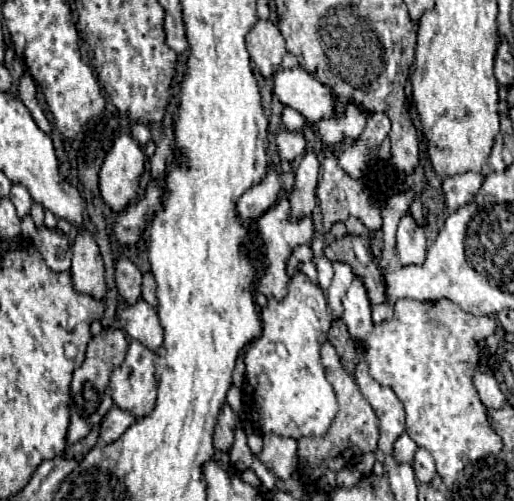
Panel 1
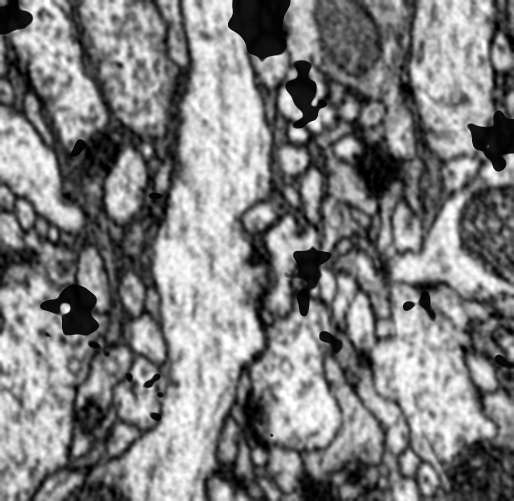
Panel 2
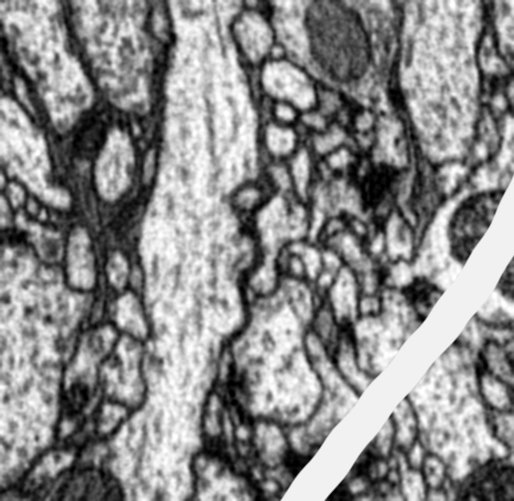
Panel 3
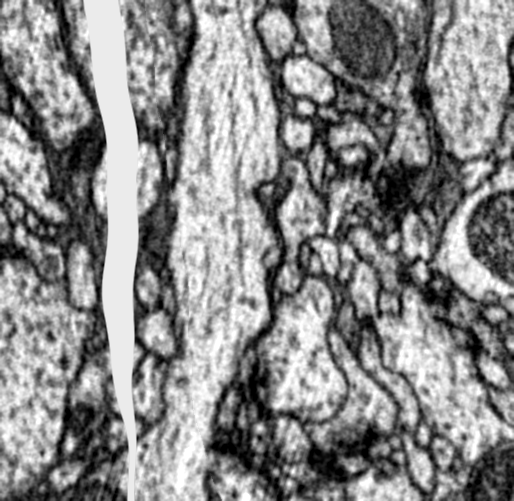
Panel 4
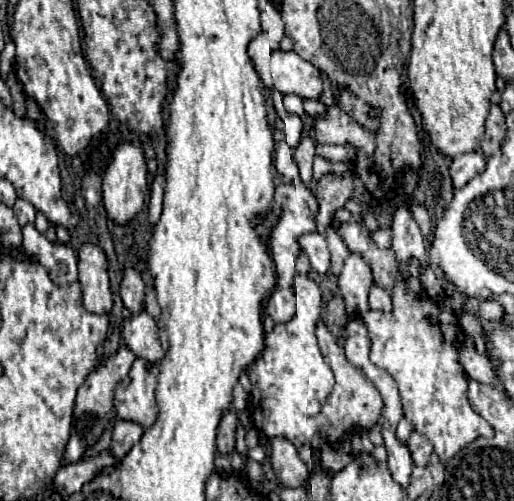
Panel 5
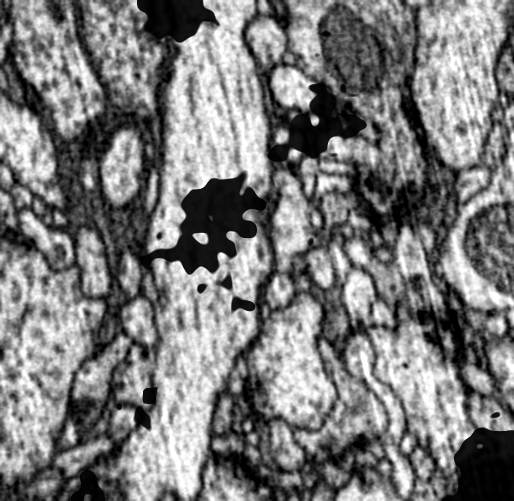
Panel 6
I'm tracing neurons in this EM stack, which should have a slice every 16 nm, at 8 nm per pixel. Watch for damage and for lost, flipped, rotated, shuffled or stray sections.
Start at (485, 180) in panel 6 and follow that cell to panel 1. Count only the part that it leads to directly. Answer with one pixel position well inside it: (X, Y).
(457, 191)

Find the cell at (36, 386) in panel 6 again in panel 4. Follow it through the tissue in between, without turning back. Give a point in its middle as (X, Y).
(16, 416)

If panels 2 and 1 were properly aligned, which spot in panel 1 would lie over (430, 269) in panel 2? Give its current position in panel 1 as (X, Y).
(434, 284)

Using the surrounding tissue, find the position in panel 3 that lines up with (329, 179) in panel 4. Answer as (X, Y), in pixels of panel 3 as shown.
(314, 185)

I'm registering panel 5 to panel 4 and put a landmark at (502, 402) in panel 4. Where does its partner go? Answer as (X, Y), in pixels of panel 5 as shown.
(483, 398)

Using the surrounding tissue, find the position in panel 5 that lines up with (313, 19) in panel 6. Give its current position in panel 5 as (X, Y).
(310, 4)

